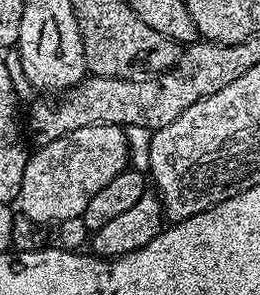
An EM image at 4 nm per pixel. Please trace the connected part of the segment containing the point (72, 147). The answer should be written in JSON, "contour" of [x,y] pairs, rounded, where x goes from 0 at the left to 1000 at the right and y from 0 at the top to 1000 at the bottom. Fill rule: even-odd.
{"contour":[[[377,414],[369,427],[296,434],[188,488],[146,498],[115,525],[96,556],[96,590],[85,600],[81,644],[65,681],[85,736],[154,759],[223,759],[281,736],[315,736],[342,678],[435,610],[465,580],[492,573],[496,525],[488,515],[488,458],[477,431],[431,427],[404,414]]]}

